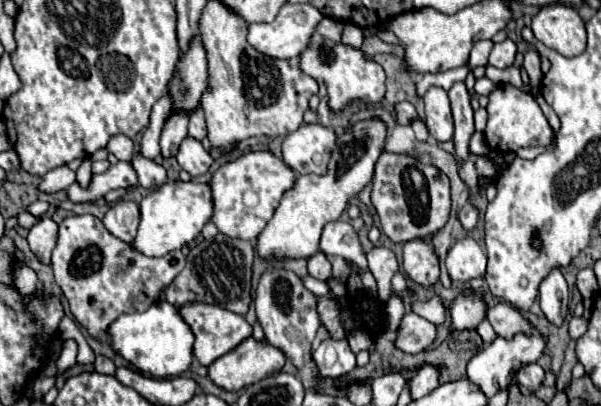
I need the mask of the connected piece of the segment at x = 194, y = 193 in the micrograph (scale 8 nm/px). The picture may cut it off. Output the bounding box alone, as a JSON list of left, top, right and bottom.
[133,182,213,256]

